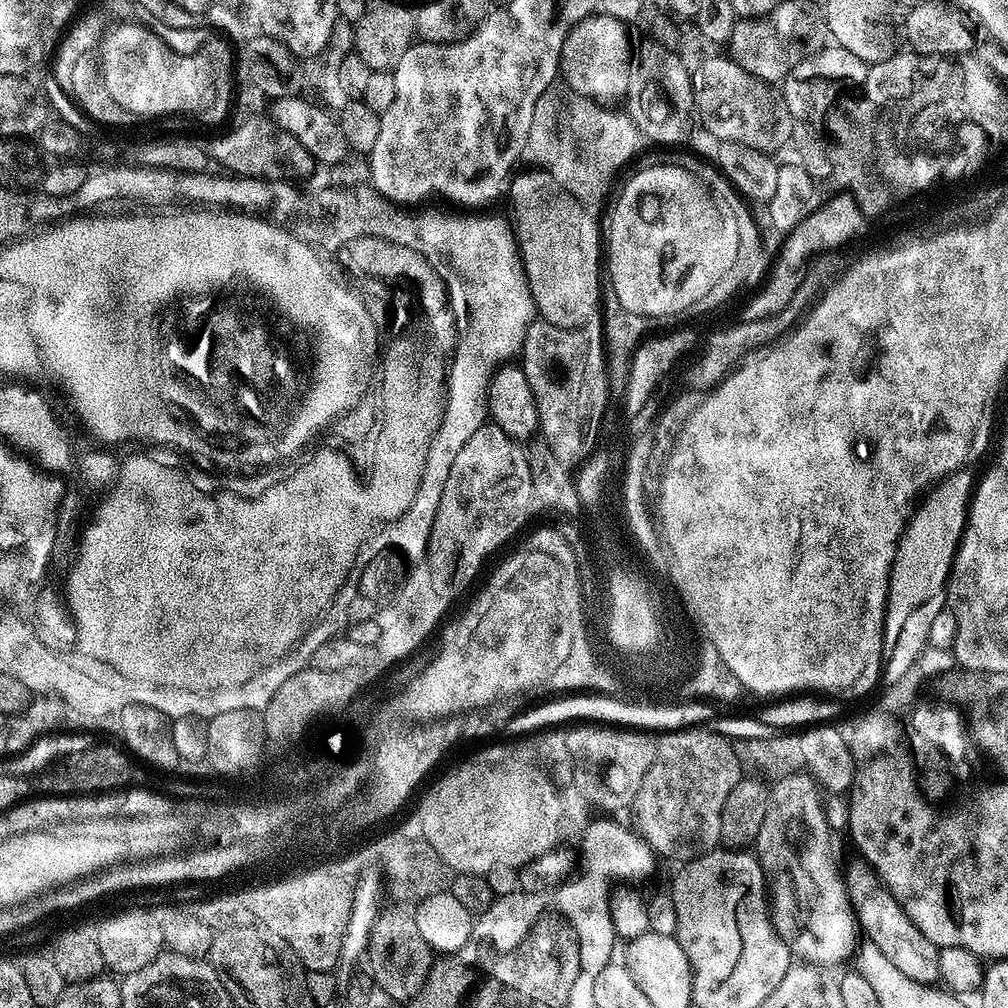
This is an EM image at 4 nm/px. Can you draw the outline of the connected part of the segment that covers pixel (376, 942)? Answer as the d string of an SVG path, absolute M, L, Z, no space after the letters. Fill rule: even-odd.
M385 907L381 911L370 930L366 968L371 975L373 985L379 991L381 988L392 1000L410 1002L424 989L434 963L434 953L431 946L422 938L422 934L418 934L415 915L403 907L392 907L396 908Z

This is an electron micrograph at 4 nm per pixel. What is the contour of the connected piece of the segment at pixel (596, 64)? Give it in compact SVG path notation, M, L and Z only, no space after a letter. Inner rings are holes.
M597 14L588 16L578 27L570 32L560 55L560 76L565 80L567 87L579 96L591 96L594 100L601 102L616 102L619 98L628 95L628 71L632 68L632 57L634 55L633 41L628 41L629 29L612 16Z

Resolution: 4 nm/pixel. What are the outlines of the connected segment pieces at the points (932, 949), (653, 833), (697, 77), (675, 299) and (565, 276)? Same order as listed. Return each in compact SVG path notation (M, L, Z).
M856 858L848 869L843 869L842 875L848 894L848 905L859 931L861 933L864 931L863 939L869 944L878 946L880 953L901 974L906 974L906 978L918 984L935 985L940 980L938 970L940 949L934 942L930 942L930 938L926 938L926 934L922 934L922 930L918 930L918 926L914 926L914 922L910 922L898 898L890 894L890 890L876 877L876 872L863 858Z
M708 726L665 731L659 737L656 760L650 770L646 770L646 778L642 778L642 786L638 786L638 794L630 809L631 815L636 815L635 831L652 847L657 857L687 862L717 851L721 843L722 806L726 806L730 790L734 790L742 778L740 760L732 746L731 739L712 732Z
M705 55L691 69L692 73L692 102L695 115L700 116L704 123L704 132L719 140L738 142L742 146L750 146L754 150L762 150L774 154L780 146L785 145L786 138L790 136L793 123L790 110L786 106L783 95L773 85L765 80L759 80L754 74L742 70L742 66L735 60L724 56Z
M654 166L653 168L640 168L636 170L636 173L633 174L632 177L628 180L628 185L625 186L624 189L620 192L620 197L616 200L616 205L612 208L612 221L609 222L608 228L606 224L606 276L612 279L612 284L610 284L610 291L613 292L614 295L618 298L618 302L622 302L622 306L626 310L630 310L634 314L642 314L643 316L659 316L661 318L667 317L677 317L680 312L686 311L690 306L699 305L701 301L705 299L705 296L708 295L710 291L710 286L714 285L714 282L717 282L718 278L726 274L726 270L730 269L734 261L735 255L737 255L737 247L738 247L738 230L734 226L734 222L724 213L720 213L720 208L715 204L714 201L711 200L713 197L710 195L709 189L705 187L705 185L701 184L699 180L696 179L695 176L692 175L691 172L687 172L686 170L682 170L678 166Z
M517 171L506 188L524 281L539 319L579 329L602 304L602 228L596 225L595 215L558 186L550 173L531 171Z

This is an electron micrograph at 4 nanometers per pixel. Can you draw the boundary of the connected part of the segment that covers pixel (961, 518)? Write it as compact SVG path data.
M961 468L935 485L915 509L900 537L889 576L887 606L884 612L883 657L889 657L898 647L898 635L912 610L933 595L945 591L947 587L948 575L963 536L974 491L974 476L972 480L969 472L969 469Z

